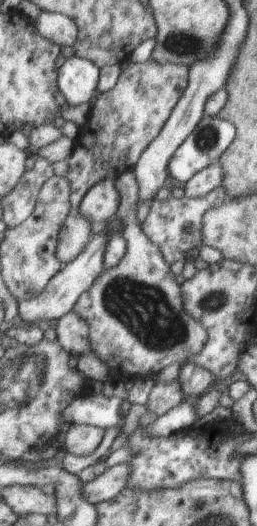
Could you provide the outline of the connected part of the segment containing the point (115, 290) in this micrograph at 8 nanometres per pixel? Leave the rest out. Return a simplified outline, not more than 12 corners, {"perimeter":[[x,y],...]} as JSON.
{"perimeter":[[115,178],[125,256],[72,311],[115,382],[199,354],[208,332]]}

